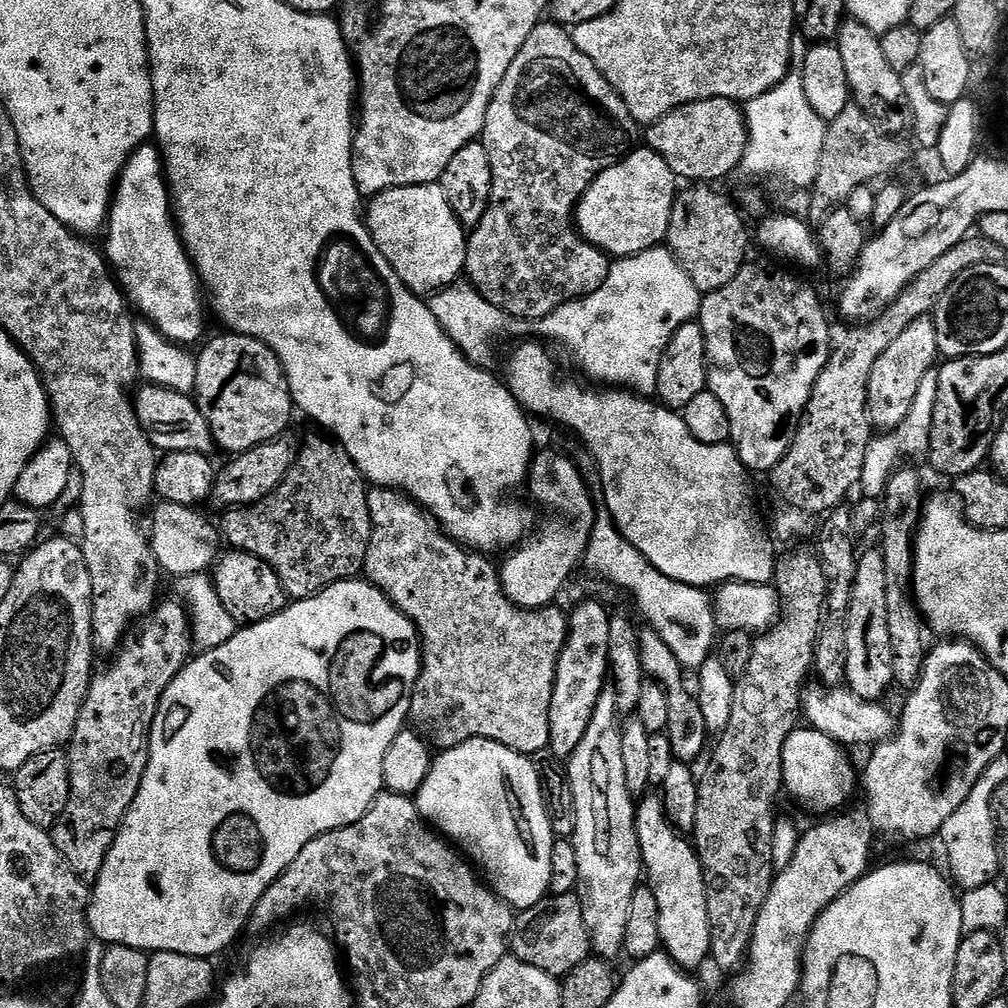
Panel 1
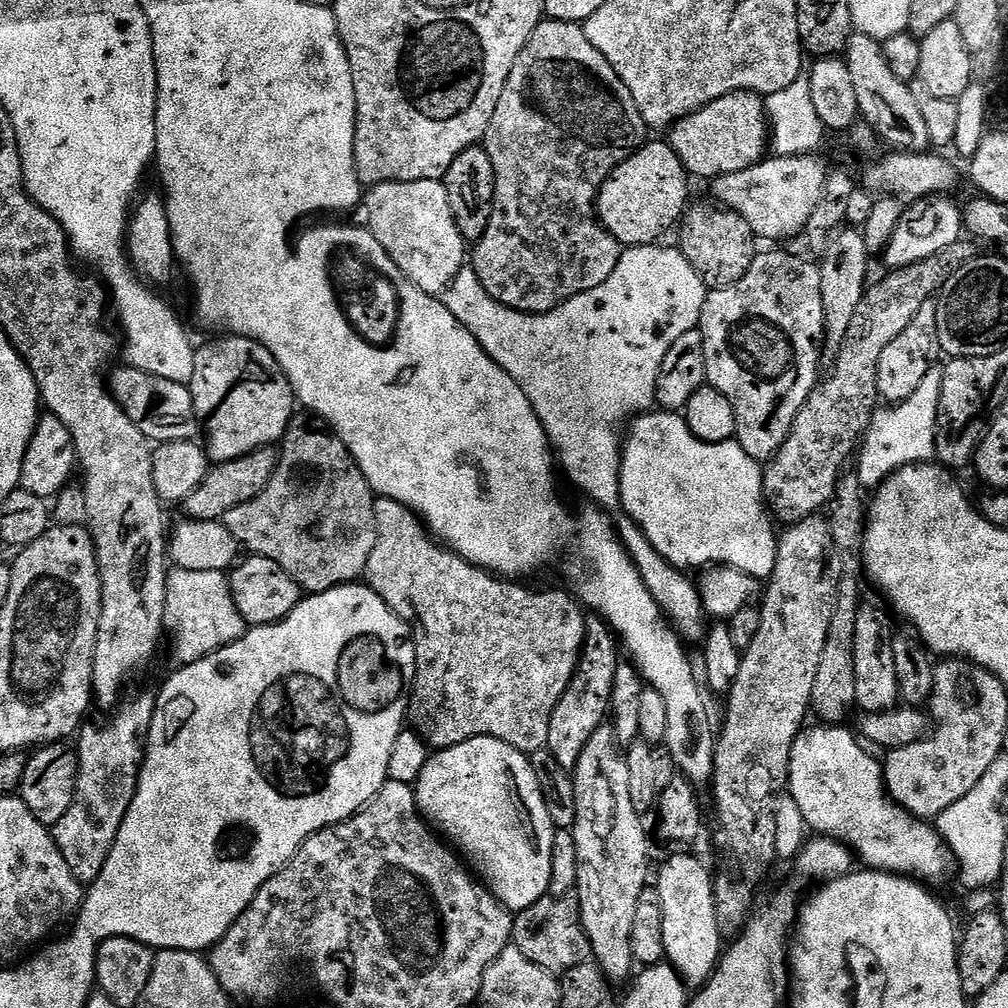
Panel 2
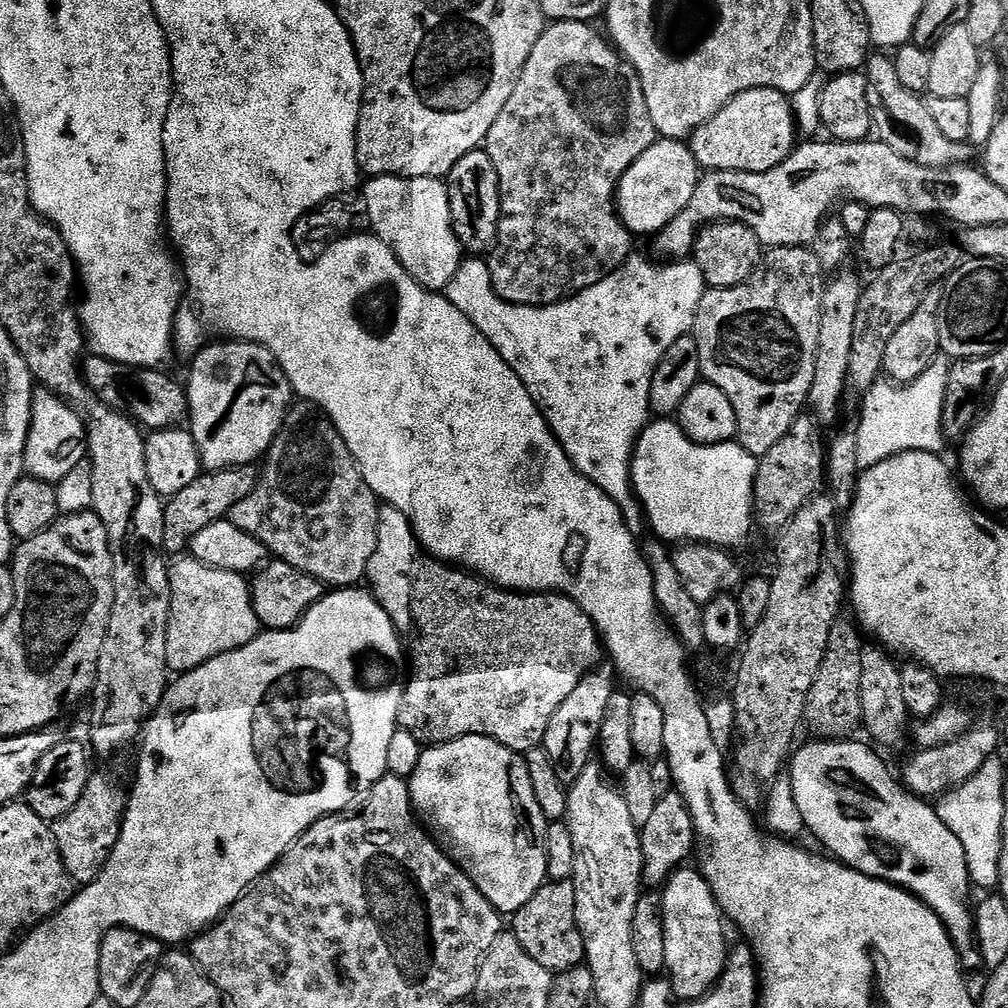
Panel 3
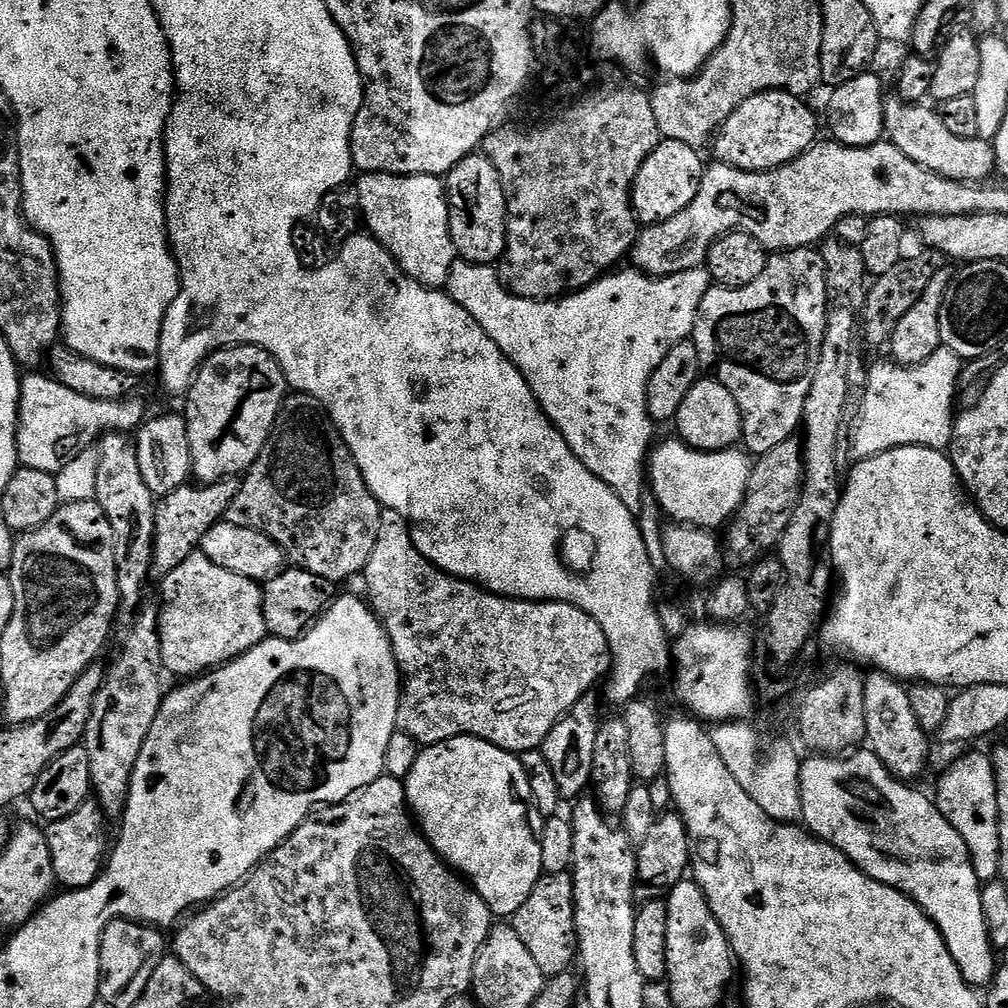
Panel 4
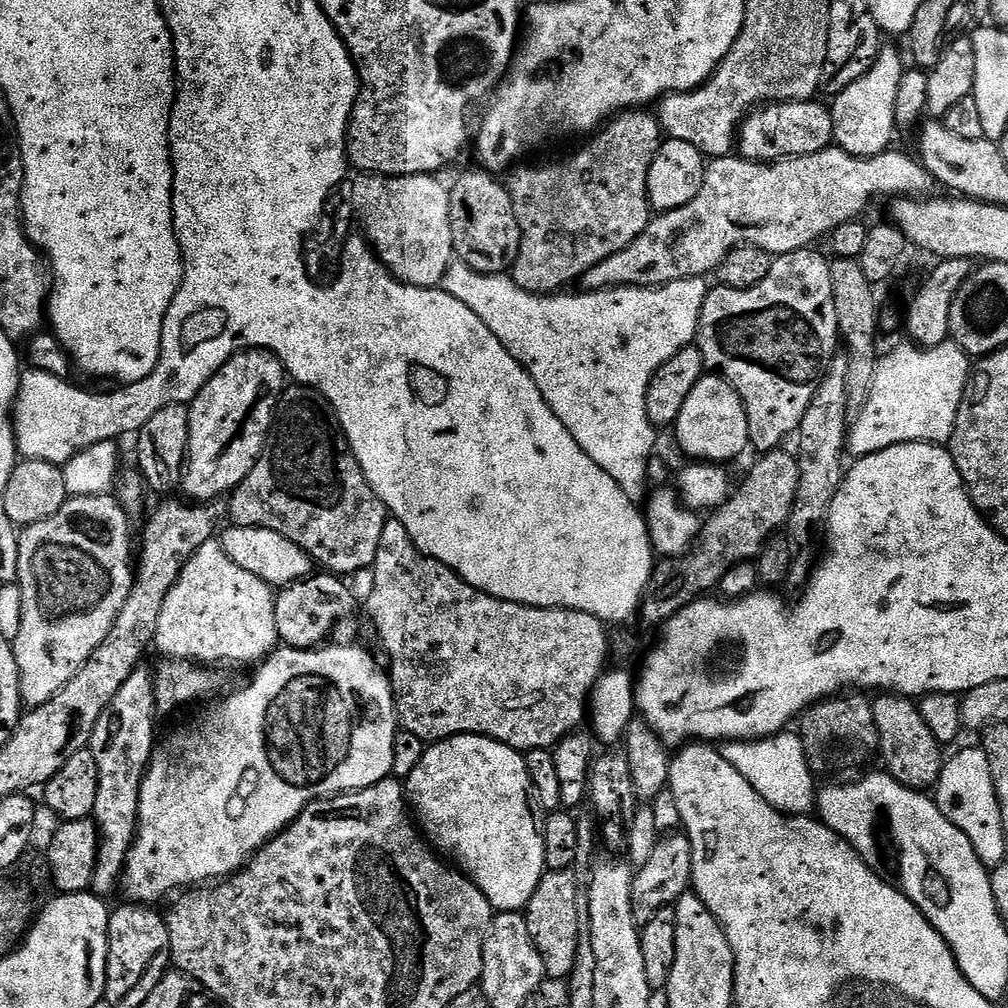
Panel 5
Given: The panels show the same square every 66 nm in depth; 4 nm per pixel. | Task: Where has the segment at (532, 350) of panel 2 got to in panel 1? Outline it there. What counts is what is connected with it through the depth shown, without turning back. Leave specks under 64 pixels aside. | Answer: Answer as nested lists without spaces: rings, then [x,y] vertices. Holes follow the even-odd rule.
[[[657,246],[637,256],[617,259],[608,269],[606,282],[594,294],[566,302],[531,324],[498,310],[468,282],[449,284],[431,293],[430,307],[461,352],[481,366],[489,363],[496,340],[503,336],[524,338],[528,328],[532,328],[536,335],[533,337],[541,341],[557,340],[576,359],[577,366],[596,380],[592,382],[631,390],[648,398],[656,391],[658,366],[670,338],[682,325],[699,317],[701,299],[702,293],[690,282],[690,274],[682,270],[676,257],[667,247]],[[600,510],[588,539],[588,549],[584,552],[583,567],[597,572],[606,580],[625,588],[636,599],[642,615],[648,619],[647,627],[670,646],[674,658],[685,670],[699,670],[706,662],[718,640],[716,609],[711,595],[703,588],[666,578],[662,570],[655,568],[649,560],[616,529],[612,515]]]

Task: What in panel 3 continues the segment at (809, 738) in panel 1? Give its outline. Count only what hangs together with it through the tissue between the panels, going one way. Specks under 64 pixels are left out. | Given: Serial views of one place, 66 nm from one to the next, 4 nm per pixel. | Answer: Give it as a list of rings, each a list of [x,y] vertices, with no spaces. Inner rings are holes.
[[[856,738],[847,740],[821,740],[817,739],[816,744],[801,743],[799,747],[793,751],[790,757],[790,779],[792,789],[794,790],[794,802],[798,802],[798,810],[802,813],[802,822],[805,829],[821,844],[823,851],[829,857],[835,858],[848,868],[854,869],[855,872],[866,874],[875,880],[884,880],[888,884],[894,884],[897,888],[904,888],[907,892],[911,892],[921,900],[924,905],[930,910],[934,910],[934,914],[938,914],[938,918],[944,924],[944,929],[948,932],[949,938],[952,940],[952,945],[956,948],[957,954],[960,956],[960,963],[965,969],[981,967],[982,961],[980,958],[980,950],[974,943],[974,908],[970,903],[968,905],[968,895],[974,892],[974,885],[970,878],[970,870],[966,866],[966,850],[962,850],[962,842],[958,842],[958,838],[952,831],[950,826],[946,826],[946,822],[942,822],[942,818],[938,818],[935,807],[927,799],[916,796],[908,791],[907,787],[899,779],[892,777],[892,772],[886,765],[880,761],[880,756],[875,747],[867,748],[864,744],[859,744]]]

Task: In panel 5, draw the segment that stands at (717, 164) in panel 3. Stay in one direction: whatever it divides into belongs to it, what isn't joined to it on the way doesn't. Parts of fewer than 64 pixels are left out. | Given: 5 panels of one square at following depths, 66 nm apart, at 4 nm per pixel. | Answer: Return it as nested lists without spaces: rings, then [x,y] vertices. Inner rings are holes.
[[[819,99],[785,100],[783,102],[768,102],[759,110],[753,110],[744,118],[744,123],[738,129],[738,152],[745,160],[771,162],[773,160],[787,160],[793,156],[818,154],[822,150],[833,147],[835,134],[832,121],[832,109],[826,103],[819,104]]]

